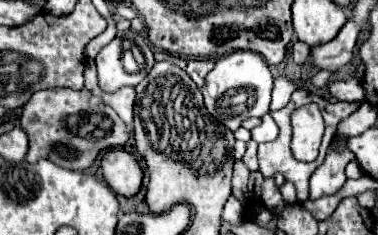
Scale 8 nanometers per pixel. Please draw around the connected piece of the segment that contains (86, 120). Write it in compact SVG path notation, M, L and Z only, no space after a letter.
M51 88L35 92L21 110L19 126L29 138L27 162L35 164L37 160L47 158L67 170L87 170L101 150L123 146L129 140L129 132L117 112L85 88Z

